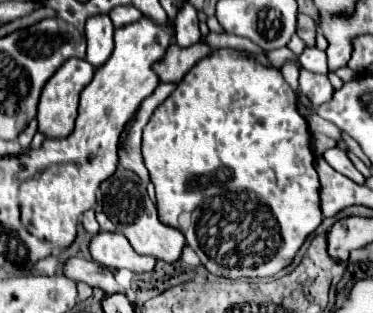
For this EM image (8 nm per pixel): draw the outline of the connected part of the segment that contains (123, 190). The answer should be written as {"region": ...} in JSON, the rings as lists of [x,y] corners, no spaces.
{"region":[[[118,168],[108,180],[102,182],[102,198],[104,198],[104,214],[116,224],[116,232],[124,234],[132,248],[140,254],[154,256],[156,260],[164,262],[178,262],[182,256],[182,248],[186,246],[186,240],[182,232],[164,226],[158,220],[158,212],[154,202],[146,194],[146,186],[140,184],[140,178],[124,168]]]}

